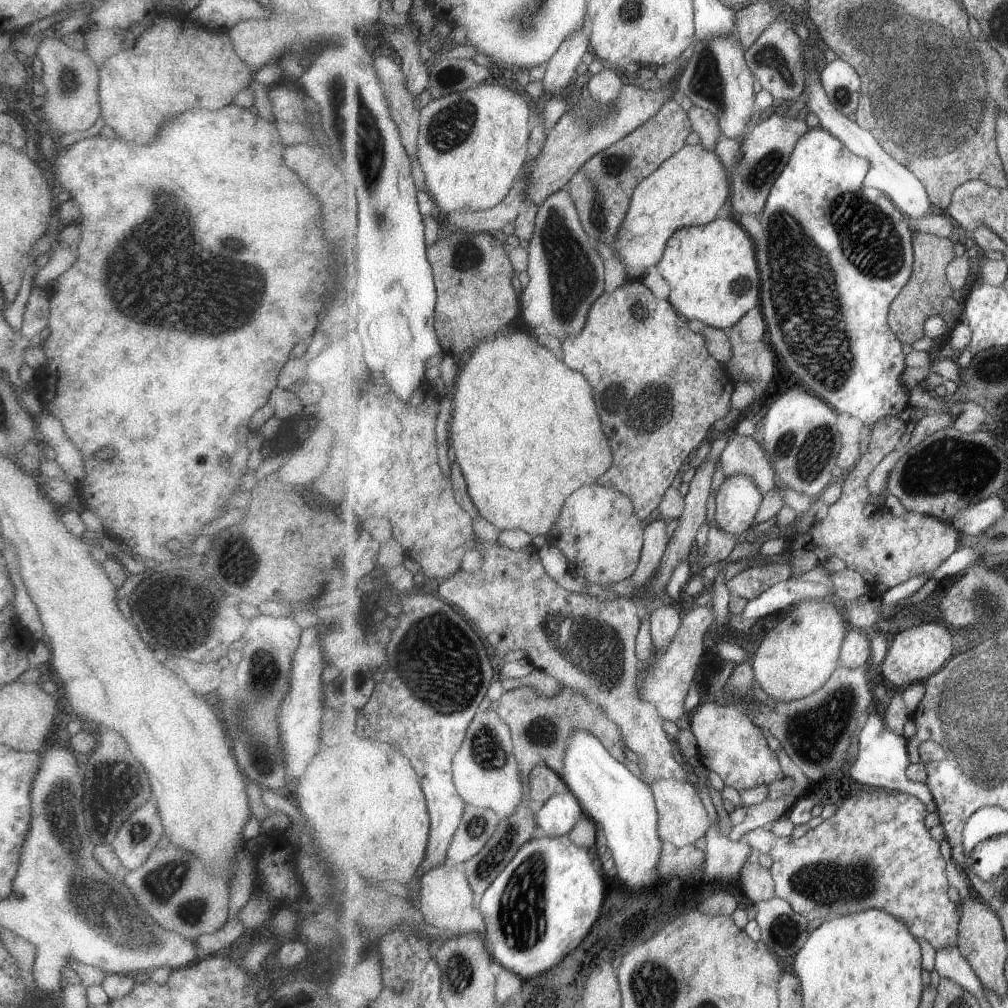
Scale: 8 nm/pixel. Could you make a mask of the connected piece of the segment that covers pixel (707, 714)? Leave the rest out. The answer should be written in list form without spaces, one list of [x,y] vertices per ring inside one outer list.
[[[705,702],[696,709],[690,723],[690,730],[697,738],[701,764],[716,772],[726,785],[736,790],[749,790],[761,784],[771,786],[775,780],[785,778],[779,758],[769,748],[765,734],[741,705],[730,703],[728,706],[721,706],[714,702]]]

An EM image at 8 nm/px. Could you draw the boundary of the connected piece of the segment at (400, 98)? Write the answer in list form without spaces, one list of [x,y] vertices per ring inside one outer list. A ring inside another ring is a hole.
[[[375,54],[374,65],[381,77],[390,102],[394,121],[400,126],[402,139],[415,164],[420,164],[418,138],[420,137],[421,109],[417,98],[409,90],[406,74],[398,58]]]

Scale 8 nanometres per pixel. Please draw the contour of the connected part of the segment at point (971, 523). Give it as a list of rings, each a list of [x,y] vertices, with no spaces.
[[[991,496],[968,509],[960,510],[953,524],[963,533],[981,536],[988,528],[999,523],[1005,512],[1005,502],[999,496]]]

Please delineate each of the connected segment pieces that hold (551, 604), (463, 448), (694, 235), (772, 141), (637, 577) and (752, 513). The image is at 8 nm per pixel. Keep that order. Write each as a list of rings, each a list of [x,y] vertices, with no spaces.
[[[478,538],[476,541],[477,549],[486,554],[483,568],[478,573],[461,568],[452,577],[443,580],[439,586],[441,596],[461,608],[465,616],[477,624],[477,630],[487,636],[493,648],[497,648],[497,652],[507,654],[509,650],[523,650],[537,669],[546,670],[563,687],[583,693],[603,707],[609,718],[621,726],[628,748],[639,758],[639,765],[633,768],[647,784],[661,779],[683,780],[687,772],[675,760],[675,752],[679,750],[675,740],[665,732],[665,719],[656,704],[644,701],[638,693],[643,669],[637,658],[637,636],[641,628],[639,601],[631,595],[602,601],[587,593],[570,591],[548,573],[541,560],[539,547],[535,545],[516,551],[498,541],[496,546],[485,549],[483,542]]]
[[[509,329],[495,338],[483,340],[459,370],[455,382],[456,392],[452,396],[451,402],[454,413],[450,433],[455,450],[455,461],[459,463],[460,469],[465,475],[471,500],[479,509],[481,516],[501,531],[511,528],[525,531],[533,538],[547,536],[551,528],[557,524],[557,520],[561,518],[563,504],[569,496],[585,485],[597,483],[601,476],[611,468],[614,461],[614,450],[611,450],[609,438],[603,432],[601,415],[597,410],[597,398],[592,383],[589,382],[585,374],[567,366],[567,363],[552,350],[541,345],[537,335],[527,334],[527,332],[512,332]]]
[[[716,218],[706,225],[680,228],[668,240],[664,257],[656,264],[671,287],[670,302],[686,319],[697,319],[707,326],[729,330],[761,302],[761,276],[751,235],[740,222]]]
[[[773,113],[768,119],[758,123],[748,134],[739,148],[738,160],[730,174],[732,182],[731,204],[733,211],[743,216],[747,213],[761,214],[772,192],[776,180],[788,165],[797,143],[804,134],[809,132],[809,126],[803,114],[788,118]]]
[[[657,519],[646,524],[641,560],[635,574],[630,578],[636,585],[634,590],[656,575],[670,541],[667,534],[668,523],[665,519]]]
[[[745,473],[726,477],[716,495],[718,526],[728,533],[743,536],[754,526],[763,495],[755,479]]]

